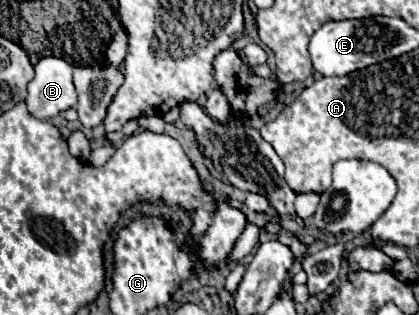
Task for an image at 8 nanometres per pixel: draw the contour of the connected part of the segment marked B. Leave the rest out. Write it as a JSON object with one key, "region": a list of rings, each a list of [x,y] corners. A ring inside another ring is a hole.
{"region":[[[43,57],[35,65],[35,77],[27,87],[27,107],[37,119],[51,119],[77,105],[73,65],[67,59]]]}

